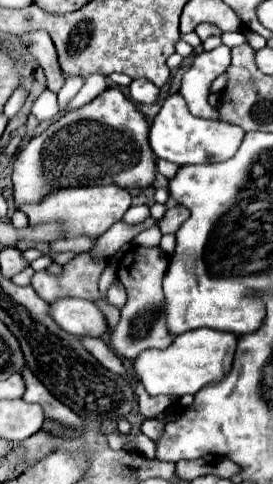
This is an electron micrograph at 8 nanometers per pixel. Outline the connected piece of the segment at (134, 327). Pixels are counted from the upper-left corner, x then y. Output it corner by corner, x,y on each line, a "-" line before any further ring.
160,246
156,248
130,248
118,266
118,278
128,292
128,302
120,310
120,322
110,332
110,348
126,360
134,360
142,350
148,348
166,348
172,344
172,334
166,330
164,316
164,292
162,278
168,268
168,256

